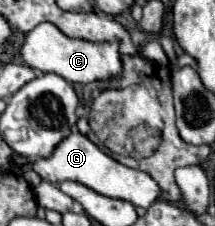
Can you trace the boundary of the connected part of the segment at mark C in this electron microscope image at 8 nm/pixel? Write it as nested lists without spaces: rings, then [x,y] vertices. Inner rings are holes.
[[[43,22],[27,34],[25,44],[21,46],[21,56],[31,68],[39,68],[41,72],[55,72],[73,84],[111,80],[119,78],[123,72],[119,42],[89,42],[81,38],[69,38],[51,22]]]

